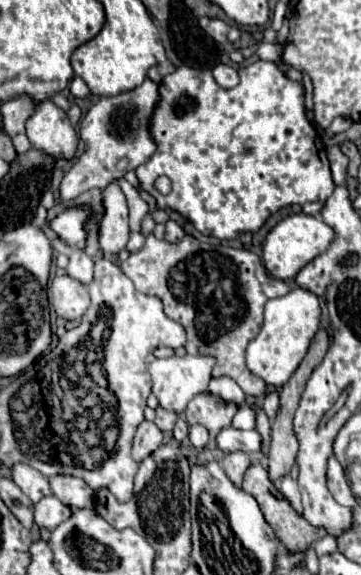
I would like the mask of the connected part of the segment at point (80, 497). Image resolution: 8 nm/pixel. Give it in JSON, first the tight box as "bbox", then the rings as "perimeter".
{"bbox":[51,475,95,509],"perimeter":[[[57,475],[51,477],[53,495],[71,509],[93,509],[95,507],[95,491],[79,477]]]}

